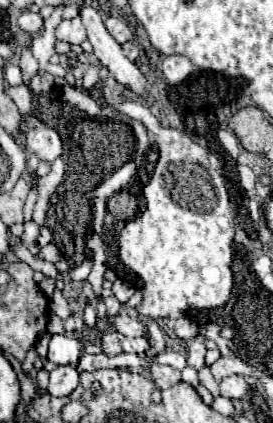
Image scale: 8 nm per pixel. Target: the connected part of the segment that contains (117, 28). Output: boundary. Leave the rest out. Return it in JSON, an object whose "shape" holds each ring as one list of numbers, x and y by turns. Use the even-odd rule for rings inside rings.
{"shape":[[107,17,105,27,107,27,107,31,113,35,113,39,117,43,125,43,125,41,131,41,133,39,133,33,127,27,127,23,121,21,121,19,117,19,117,17]]}

